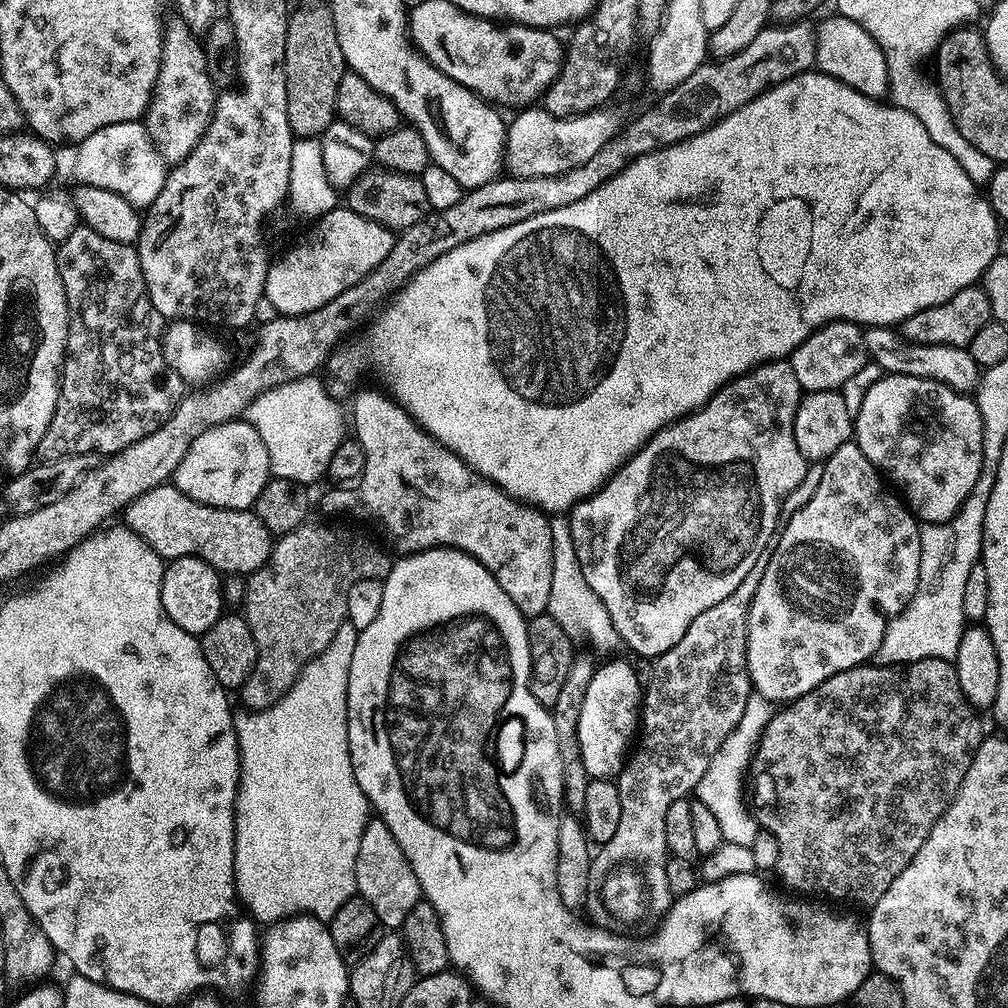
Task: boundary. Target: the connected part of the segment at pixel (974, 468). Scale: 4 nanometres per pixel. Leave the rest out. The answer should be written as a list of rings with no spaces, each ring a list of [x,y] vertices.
[[[881,375],[880,380],[874,382],[874,386],[870,386],[870,390],[866,390],[866,398],[862,398],[862,406],[854,417],[854,442],[860,447],[862,454],[866,454],[866,458],[870,458],[873,466],[880,469],[881,473],[891,481],[895,491],[899,493],[904,503],[908,505],[917,521],[923,522],[925,525],[951,522],[956,516],[956,512],[963,506],[964,501],[968,499],[968,495],[973,490],[975,483],[978,482],[980,471],[983,468],[982,414],[978,412],[975,399],[963,392],[955,392],[953,388],[940,384],[937,380],[927,380],[917,376]]]

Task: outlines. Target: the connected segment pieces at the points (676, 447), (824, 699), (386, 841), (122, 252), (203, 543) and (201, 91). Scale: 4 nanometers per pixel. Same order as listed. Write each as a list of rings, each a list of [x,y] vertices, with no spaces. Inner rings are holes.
[[[787,359],[758,364],[716,389],[700,408],[658,429],[596,492],[572,507],[571,516],[598,516],[598,534],[606,538],[606,574],[604,570],[594,572],[590,581],[588,572],[586,582],[606,606],[623,647],[647,658],[661,656],[682,642],[682,634],[690,630],[690,622],[702,610],[722,602],[742,578],[757,571],[777,535],[782,502],[802,482],[809,466],[794,442],[794,418],[801,395],[798,377]],[[622,552],[626,566],[636,564],[640,556],[640,580],[622,580],[624,574],[618,570]]]
[[[938,658],[910,661],[909,664],[882,664],[879,662],[859,664],[856,668],[842,670],[838,674],[826,678],[826,682],[814,686],[814,690],[802,694],[794,701],[785,703],[781,708],[784,709],[781,712],[779,709],[779,711],[772,715],[770,722],[766,726],[766,730],[761,734],[760,740],[757,741],[756,749],[752,754],[752,760],[747,770],[747,775],[750,777],[751,814],[755,818],[757,825],[763,831],[774,834],[774,838],[778,842],[778,862],[776,863],[775,871],[777,873],[780,872],[780,880],[786,887],[793,888],[796,891],[793,893],[803,894],[808,898],[816,898],[812,896],[825,896],[828,900],[845,900],[848,904],[861,904],[864,910],[871,910],[878,902],[878,898],[882,898],[882,894],[886,894],[886,890],[890,890],[890,882],[894,882],[894,878],[898,878],[898,874],[902,874],[902,870],[906,870],[906,866],[914,858],[914,854],[918,854],[918,850],[922,850],[922,842],[926,842],[930,830],[934,830],[934,822],[938,822],[938,818],[942,818],[942,814],[951,806],[952,800],[958,794],[958,786],[962,786],[962,778],[966,778],[966,770],[970,770],[970,762],[974,758],[981,740],[986,735],[986,729],[980,725],[981,713],[972,707],[972,704],[966,698],[966,694],[962,694],[962,686],[958,686],[958,674],[956,673],[955,663],[951,660],[939,660]]]
[[[379,818],[369,819],[366,830],[362,830],[362,842],[358,842],[356,890],[363,900],[370,902],[370,906],[374,906],[374,914],[378,914],[381,925],[388,930],[403,929],[406,914],[410,914],[410,910],[414,910],[414,906],[422,899],[418,878],[414,878],[414,870],[410,866],[410,862],[406,862],[406,854],[402,854],[402,846],[398,846],[394,834],[390,834],[384,821]]]
[[[78,226],[67,238],[59,241],[56,265],[70,309],[66,356],[69,361],[76,360],[76,372],[71,366],[63,369],[54,418],[50,418],[46,434],[42,434],[39,459],[49,462],[70,455],[121,452],[126,446],[161,428],[174,414],[180,399],[186,395],[184,377],[165,356],[162,333],[166,321],[158,314],[158,310],[152,308],[140,255],[133,245],[110,242],[110,238],[102,238],[98,230]]]
[[[172,482],[160,484],[154,490],[139,496],[137,500],[129,502],[128,507],[122,513],[122,519],[131,532],[141,536],[165,561],[177,560],[180,556],[197,556],[205,560],[217,572],[221,574],[233,572],[241,578],[258,571],[267,562],[274,543],[272,533],[266,530],[266,526],[262,526],[255,511],[215,508],[209,504],[203,504],[190,498],[182,490],[178,490]]]
[[[179,18],[173,19],[164,32],[164,50],[158,82],[148,104],[146,127],[148,137],[160,151],[164,163],[171,166],[181,164],[198,146],[210,126],[218,89],[212,83],[201,41]]]

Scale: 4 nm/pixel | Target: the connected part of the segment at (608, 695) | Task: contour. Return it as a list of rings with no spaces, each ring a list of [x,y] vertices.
[[[624,660],[601,663],[594,678],[590,678],[586,698],[582,698],[582,708],[576,726],[580,767],[589,777],[612,778],[619,773],[626,763],[626,753],[637,735],[641,720],[642,680],[636,677],[635,670]]]

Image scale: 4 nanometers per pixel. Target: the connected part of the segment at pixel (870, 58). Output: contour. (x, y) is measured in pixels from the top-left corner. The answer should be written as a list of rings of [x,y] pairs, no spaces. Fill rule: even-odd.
[[[839,14],[831,15],[816,28],[815,67],[871,100],[879,101],[887,97],[888,67],[878,42],[874,42],[874,38],[866,34],[866,30],[858,26],[858,22],[850,22],[850,18]]]

